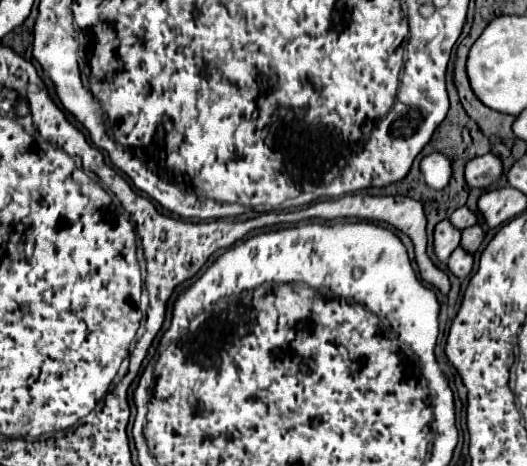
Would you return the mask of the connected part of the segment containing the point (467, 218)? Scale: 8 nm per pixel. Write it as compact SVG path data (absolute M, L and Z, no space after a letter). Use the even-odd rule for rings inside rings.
M460 207L456 209L452 215L450 215L452 223L458 227L458 229L466 229L466 227L472 227L478 223L478 217L474 211L470 211L468 207Z

